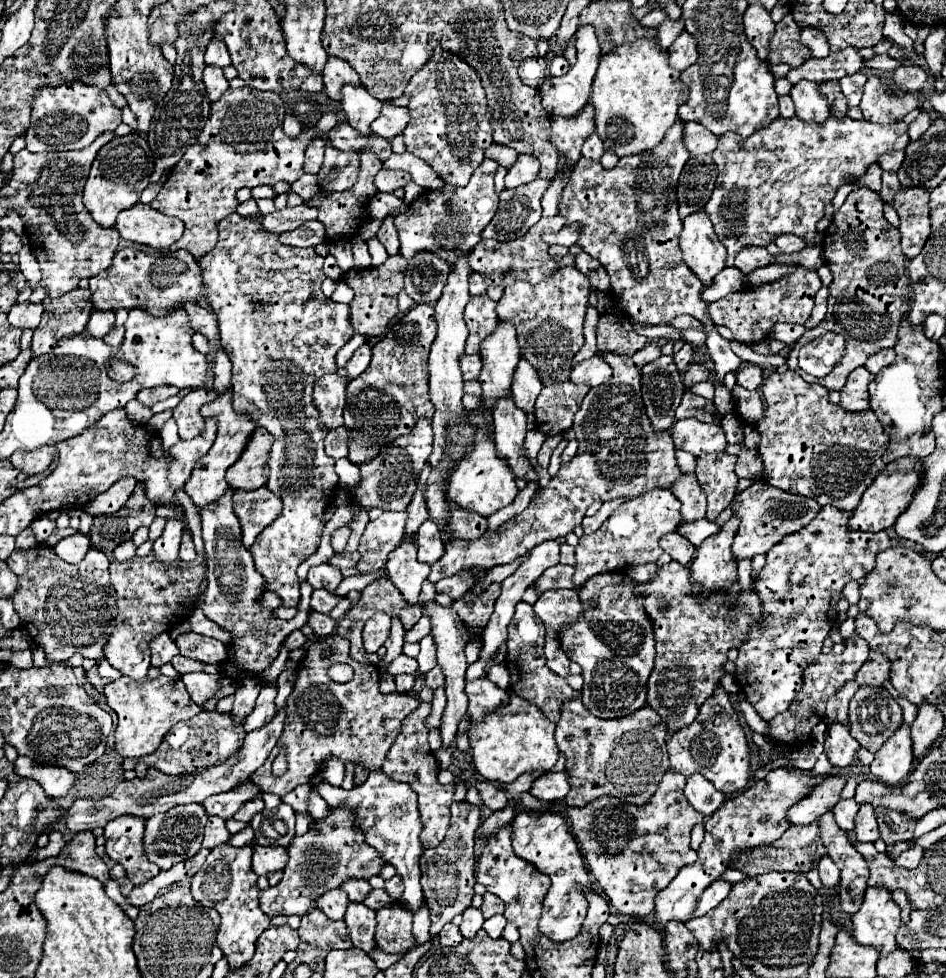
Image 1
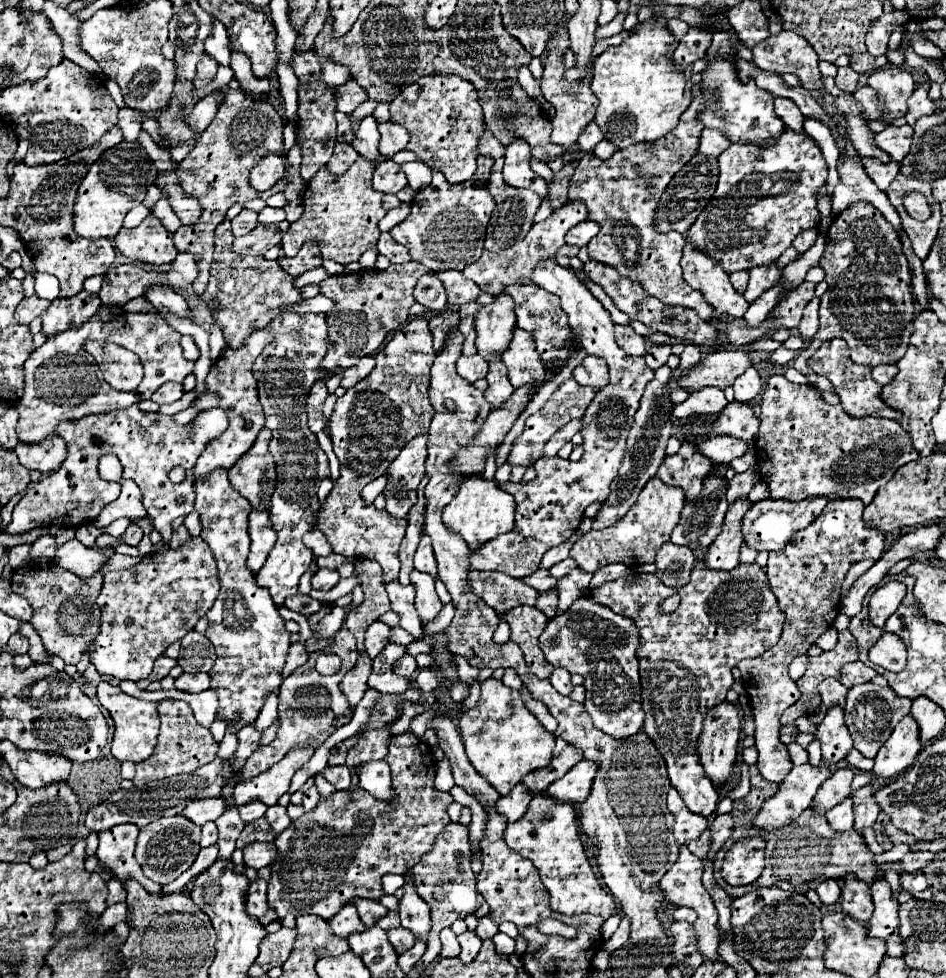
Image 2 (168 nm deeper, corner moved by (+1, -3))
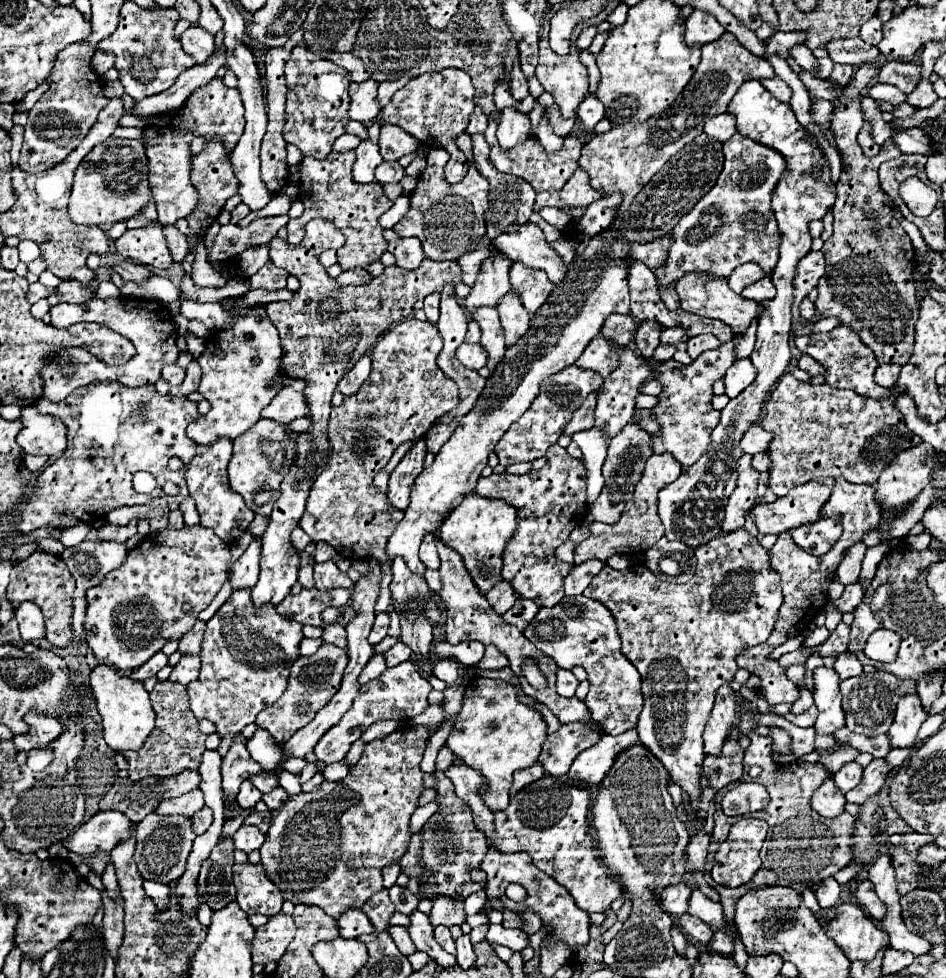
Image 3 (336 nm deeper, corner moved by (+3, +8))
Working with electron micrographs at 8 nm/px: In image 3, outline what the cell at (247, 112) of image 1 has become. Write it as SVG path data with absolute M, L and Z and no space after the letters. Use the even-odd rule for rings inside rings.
M211 139L207 141L207 147L193 157L193 171L191 171L191 183L199 193L199 201L197 207L193 209L193 213L187 215L187 223L189 229L195 231L195 235L203 235L203 231L217 219L217 215L221 213L225 201L237 193L237 179L233 175L233 167L229 163L229 153L225 151L225 147L221 145L221 139Z

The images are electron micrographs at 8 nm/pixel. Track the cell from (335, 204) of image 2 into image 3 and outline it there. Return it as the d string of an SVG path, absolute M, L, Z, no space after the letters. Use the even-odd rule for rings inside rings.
M333 151L327 159L311 159L303 157L301 161L301 185L299 185L299 199L305 205L305 213L299 219L291 219L287 223L289 237L287 241L291 245L297 245L303 241L305 225L315 219L323 217L337 225L337 229L345 235L347 243L339 249L339 265L343 271L349 269L365 269L373 261L379 261L381 255L387 251L387 241L383 239L383 227L379 225L379 217L393 205L379 183L373 185L357 185L351 177L351 167L355 163L355 151L337 153Z

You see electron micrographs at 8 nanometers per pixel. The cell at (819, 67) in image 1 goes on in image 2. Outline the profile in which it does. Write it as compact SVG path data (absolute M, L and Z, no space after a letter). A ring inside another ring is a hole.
M845 66L845 68L839 68L837 70L837 76L835 76L835 86L841 88L843 92L853 92L857 88L857 82L859 82L859 74Z

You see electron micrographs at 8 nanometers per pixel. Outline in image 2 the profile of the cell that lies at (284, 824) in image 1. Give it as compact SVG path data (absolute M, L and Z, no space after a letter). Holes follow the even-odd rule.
M269 806L267 814L265 814L265 820L269 822L271 832L273 832L275 836L279 836L279 834L291 824L291 818L287 816L285 806Z

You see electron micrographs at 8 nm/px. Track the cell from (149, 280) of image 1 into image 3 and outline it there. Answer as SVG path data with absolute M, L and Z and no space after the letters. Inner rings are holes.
M173 224L165 226L163 233L166 237L167 246L172 253L173 261L182 264L185 255L187 255L187 239L185 239L185 235Z

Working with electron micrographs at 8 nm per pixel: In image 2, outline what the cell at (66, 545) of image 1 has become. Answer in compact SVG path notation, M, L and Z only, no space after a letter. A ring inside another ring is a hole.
M69 540L57 548L55 560L61 568L67 568L69 572L73 572L77 576L87 578L87 576L99 572L101 564L105 562L105 556L101 552L97 552L95 548L83 546L79 540Z

